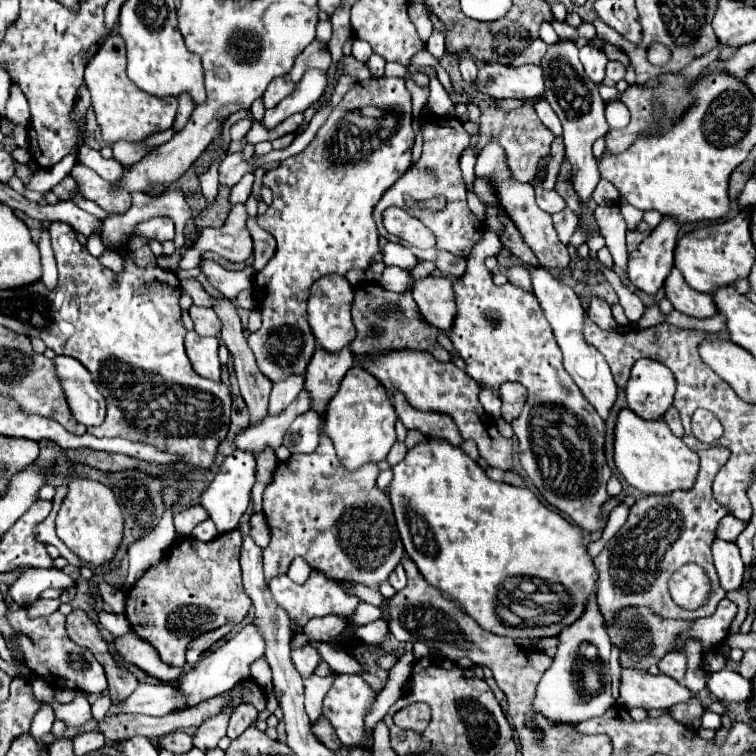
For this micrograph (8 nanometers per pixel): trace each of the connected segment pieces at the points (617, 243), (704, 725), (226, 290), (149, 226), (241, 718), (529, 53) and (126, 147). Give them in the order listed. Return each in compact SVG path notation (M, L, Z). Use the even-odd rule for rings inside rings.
M617 205L609 207L597 207L595 217L601 227L601 235L607 241L607 247L613 255L613 261L617 267L625 271L627 265L627 249L625 249L625 233L627 233L627 223L619 211Z
M705 711L703 717L701 717L701 727L699 729L713 729L713 731L717 731L719 727L721 727L721 715Z
M201 257L201 269L207 275L209 283L221 291L227 299L235 299L243 289L249 289L253 285L253 267L245 267L241 271L229 271L221 267L219 263Z
M155 217L155 219L149 219L141 225L137 225L137 229L133 231L135 235L143 235L143 237L149 237L149 239L159 239L159 241L165 241L165 233L171 233L169 239L175 237L175 225L173 221L168 217Z
M241 703L237 709L233 709L231 713L231 721L229 721L229 729L227 729L227 735L231 739L239 737L253 721L257 719L257 709L249 703Z
M535 39L527 49L523 49L523 51L515 57L515 61L513 61L511 65L513 65L513 67L521 67L521 65L525 65L525 63L539 65L539 63L541 63L541 57L545 55L545 51L547 51L547 45L545 45L541 39Z
M117 141L113 145L113 157L121 163L121 165L133 165L135 161L139 161L145 153L149 153L151 147L143 145L143 143L127 143L127 141Z

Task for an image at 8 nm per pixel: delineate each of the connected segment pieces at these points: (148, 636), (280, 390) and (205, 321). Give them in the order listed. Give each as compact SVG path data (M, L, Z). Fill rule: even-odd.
M233 529L229 533L221 533L213 541L199 541L195 537L181 537L175 541L169 551L161 557L159 563L149 567L139 581L127 591L127 607L125 615L131 623L131 629L147 641L161 657L165 665L185 667L187 647L201 633L209 631L209 627L221 627L225 623L237 625L247 615L251 601L241 585L241 567L239 567L239 551L241 551L241 533Z
M293 375L281 383L275 383L273 391L271 391L271 399L269 399L269 415L283 413L287 409L287 405L299 395L301 389L303 389L301 375Z
M191 305L189 315L191 315L195 331L199 335L217 335L221 331L221 323L219 323L219 319L217 319L217 315L215 315L213 309Z

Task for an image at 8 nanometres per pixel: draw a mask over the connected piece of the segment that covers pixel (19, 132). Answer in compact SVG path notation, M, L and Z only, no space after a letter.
M14 125L12 137L14 138L17 147L29 149L28 130L25 127Z

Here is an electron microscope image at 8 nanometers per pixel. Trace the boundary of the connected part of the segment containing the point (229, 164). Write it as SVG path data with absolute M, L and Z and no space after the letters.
M301 133L299 135L295 135L295 139L293 139L293 143L287 147L287 149L281 149L281 151L271 151L271 153L267 153L267 155L253 155L251 159L245 159L243 157L243 153L229 153L227 157L225 157L225 161L221 163L221 167L219 167L219 181L223 183L223 185L229 185L229 187L233 187L247 171L255 171L255 169L259 169L259 167L265 167L265 165L269 165L269 163L273 163L273 161L283 161L285 157L291 157L291 155L295 155L295 153L299 153L303 149L303 137L301 137Z

